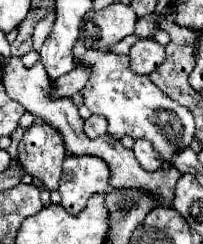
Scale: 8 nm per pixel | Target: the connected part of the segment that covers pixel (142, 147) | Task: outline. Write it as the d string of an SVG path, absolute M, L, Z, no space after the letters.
M138 139L138 141L134 143L132 151L134 151L136 161L140 163L140 167L146 169L146 171L158 171L162 162L165 161L152 145L148 145L146 139Z

